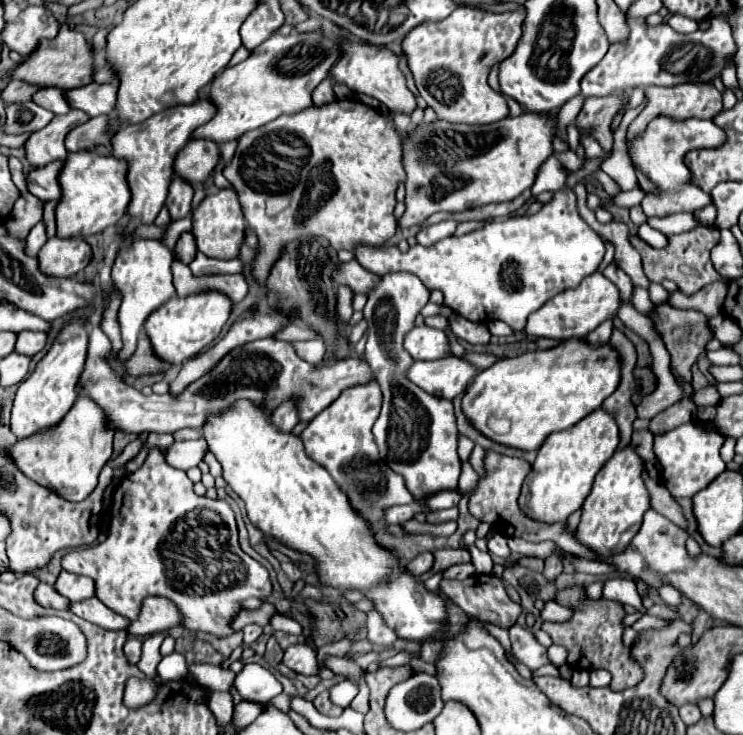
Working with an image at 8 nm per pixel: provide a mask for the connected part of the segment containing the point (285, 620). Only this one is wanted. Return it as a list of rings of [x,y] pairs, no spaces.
[[[276,613],[272,619],[270,619],[270,625],[276,629],[276,631],[288,631],[292,635],[302,635],[302,625],[296,623],[294,619],[290,617],[284,617],[280,613]]]

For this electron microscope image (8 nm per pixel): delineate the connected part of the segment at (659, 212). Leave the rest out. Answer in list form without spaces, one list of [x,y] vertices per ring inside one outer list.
[[[658,117],[648,125],[648,129],[640,135],[638,141],[632,141],[632,147],[628,149],[630,159],[634,165],[638,165],[658,187],[662,189],[660,195],[646,193],[642,201],[642,209],[648,217],[666,217],[670,213],[678,211],[696,211],[704,205],[710,205],[710,195],[706,195],[702,189],[698,191],[696,185],[688,183],[688,169],[684,165],[684,155],[690,149],[700,147],[720,147],[726,143],[726,131],[722,131],[714,121],[700,121],[700,119],[686,119],[686,121],[674,121],[670,117]]]

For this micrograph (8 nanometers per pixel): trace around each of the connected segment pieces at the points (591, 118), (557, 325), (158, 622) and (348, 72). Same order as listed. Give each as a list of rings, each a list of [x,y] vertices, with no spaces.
[[[608,95],[608,97],[590,97],[586,99],[576,125],[580,129],[592,129],[592,135],[600,141],[604,149],[612,147],[612,131],[610,123],[618,109],[622,107],[622,97],[620,95]]]
[[[592,273],[578,285],[576,289],[562,291],[550,303],[542,305],[534,315],[530,315],[526,323],[526,335],[534,337],[548,337],[548,339],[572,339],[572,337],[586,337],[590,331],[594,331],[602,321],[610,319],[616,315],[620,307],[620,293],[618,289],[602,275],[602,273]]]
[[[146,597],[142,603],[142,611],[138,621],[132,621],[126,629],[128,635],[152,635],[160,631],[168,631],[182,623],[182,613],[178,605],[168,597]]]
[[[340,41],[340,43],[342,43],[342,57],[332,69],[334,81],[346,83],[352,91],[364,93],[382,101],[392,113],[406,113],[406,115],[414,113],[414,109],[418,107],[416,97],[406,87],[406,79],[398,69],[398,57],[390,49],[378,49],[376,45],[370,45],[370,43],[368,45],[350,43],[350,41]]]

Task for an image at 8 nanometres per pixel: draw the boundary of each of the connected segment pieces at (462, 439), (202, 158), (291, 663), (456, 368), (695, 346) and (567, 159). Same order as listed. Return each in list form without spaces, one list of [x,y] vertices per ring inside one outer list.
[[[458,433],[458,455],[460,455],[460,459],[468,461],[468,455],[470,455],[470,451],[472,451],[472,447],[474,447],[474,443],[472,443],[466,435]]]
[[[192,139],[176,157],[174,173],[190,183],[202,183],[220,161],[220,145],[210,139]]]
[[[290,645],[284,651],[282,663],[300,675],[320,675],[322,679],[332,679],[334,673],[330,669],[320,669],[316,663],[316,651],[310,645]]]
[[[444,357],[438,361],[412,363],[406,379],[424,389],[426,393],[442,399],[454,399],[474,379],[478,369],[464,359]]]
[[[662,303],[662,305],[654,305],[650,319],[670,353],[670,369],[672,369],[674,377],[680,377],[682,381],[692,383],[690,367],[696,363],[700,353],[704,353],[706,343],[712,339],[712,331],[706,325],[706,315],[700,311],[694,311],[694,309],[674,309],[668,303]]]
[[[571,149],[562,153],[553,151],[553,155],[558,158],[568,172],[575,172],[579,170],[584,163],[584,160],[578,158],[575,152]]]

